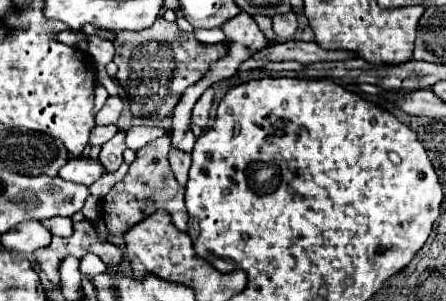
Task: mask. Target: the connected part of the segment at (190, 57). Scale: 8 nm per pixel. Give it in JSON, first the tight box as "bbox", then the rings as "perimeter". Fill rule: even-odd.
{"bbox":[113,18,227,126],"perimeter":[[[159,18],[151,28],[141,32],[113,32],[113,46],[115,58],[113,62],[119,64],[117,80],[127,92],[131,114],[141,120],[151,122],[167,122],[161,126],[171,124],[173,108],[181,100],[183,92],[197,84],[209,72],[209,66],[221,60],[227,54],[227,44],[203,44],[195,40],[193,34],[181,32],[175,22],[167,22]],[[157,64],[169,64],[169,70],[159,68]]]}

